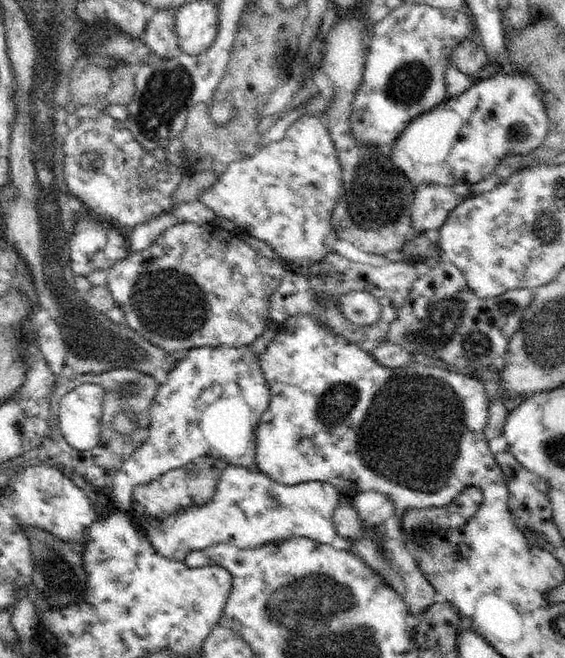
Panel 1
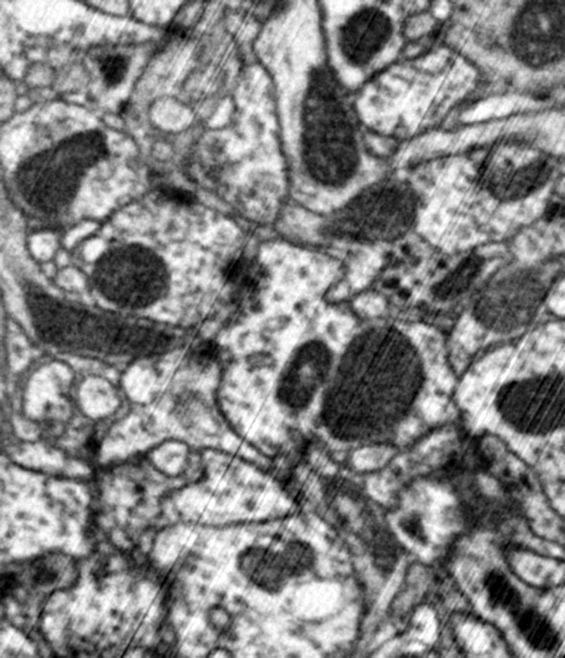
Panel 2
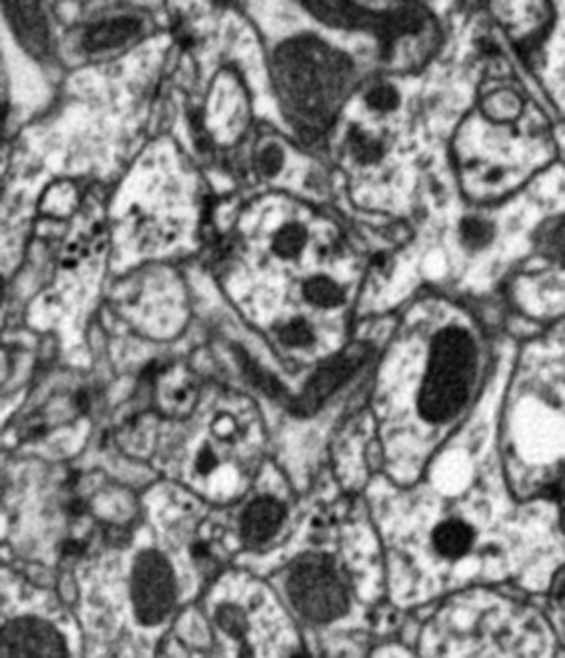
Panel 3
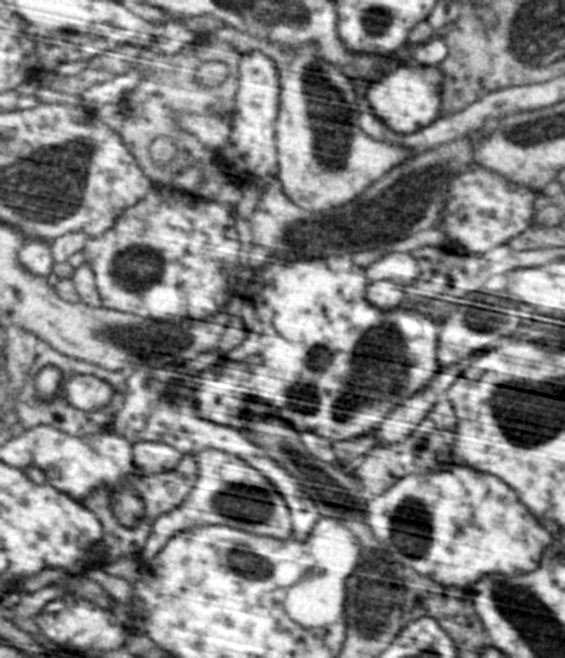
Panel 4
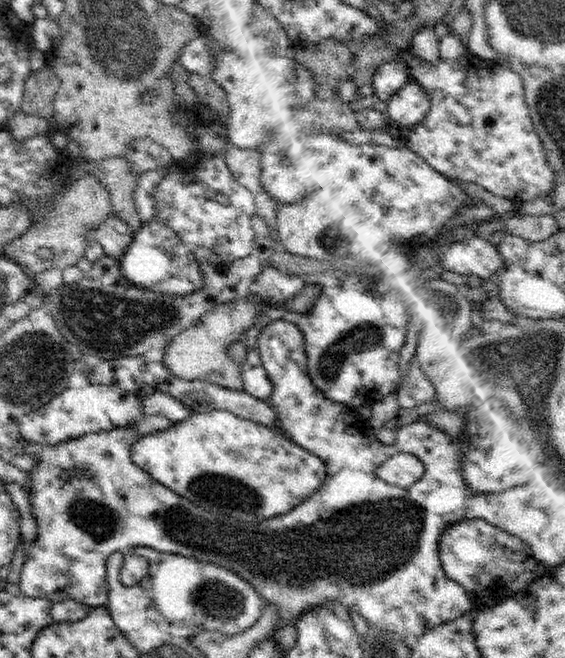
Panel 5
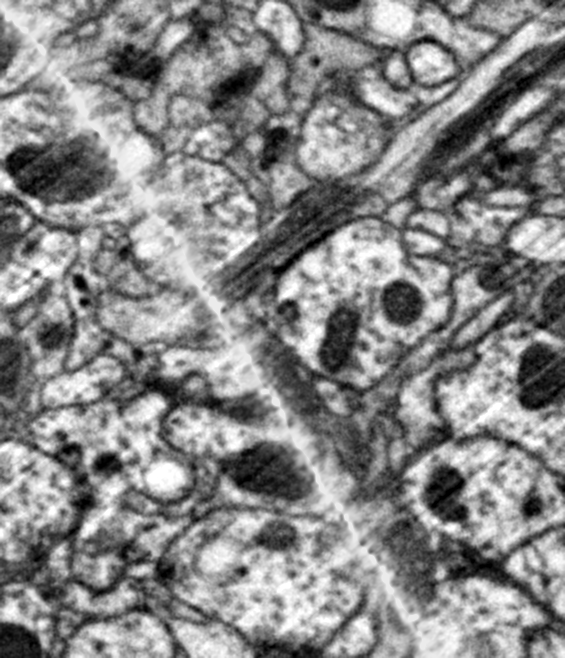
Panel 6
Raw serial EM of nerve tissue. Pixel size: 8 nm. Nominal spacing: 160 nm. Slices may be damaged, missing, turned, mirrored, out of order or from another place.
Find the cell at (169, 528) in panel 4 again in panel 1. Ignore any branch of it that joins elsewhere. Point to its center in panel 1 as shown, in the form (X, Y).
(250, 509)

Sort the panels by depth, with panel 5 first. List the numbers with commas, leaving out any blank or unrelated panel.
5, 3, 6, 4, 2, 1

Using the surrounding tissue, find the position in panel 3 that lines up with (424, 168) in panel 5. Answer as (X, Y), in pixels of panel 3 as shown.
(128, 184)

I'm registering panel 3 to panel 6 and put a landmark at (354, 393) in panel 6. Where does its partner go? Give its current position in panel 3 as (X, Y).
(387, 282)

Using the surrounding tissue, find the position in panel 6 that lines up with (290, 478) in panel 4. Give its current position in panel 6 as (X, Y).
(312, 441)

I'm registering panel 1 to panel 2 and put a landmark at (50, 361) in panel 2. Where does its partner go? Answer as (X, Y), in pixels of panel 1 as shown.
(84, 376)

